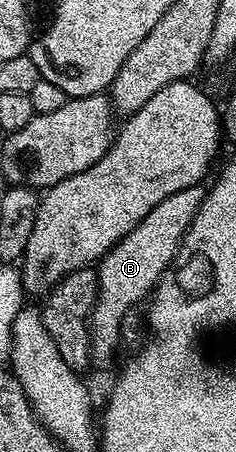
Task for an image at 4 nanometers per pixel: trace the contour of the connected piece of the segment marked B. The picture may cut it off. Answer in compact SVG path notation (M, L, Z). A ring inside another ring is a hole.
M201 185L184 188L168 200L160 200L124 240L120 240L97 263L98 299L90 313L90 360L93 369L102 370L114 360L118 350L118 337L122 334L122 321L130 314L130 309L138 301L145 299L158 285L162 274L176 256L182 237L188 232L192 220L202 203L204 193Z

